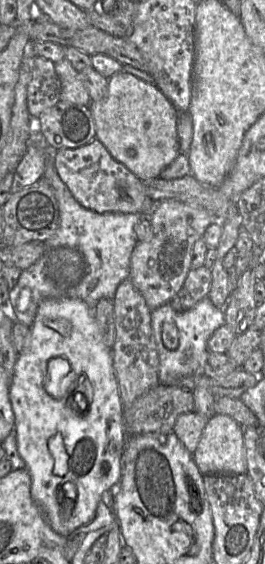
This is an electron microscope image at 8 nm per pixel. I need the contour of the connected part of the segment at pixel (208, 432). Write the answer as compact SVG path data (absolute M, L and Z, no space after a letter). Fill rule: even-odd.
M215 414L208 421L193 453L202 475L247 472L244 435L232 417Z

